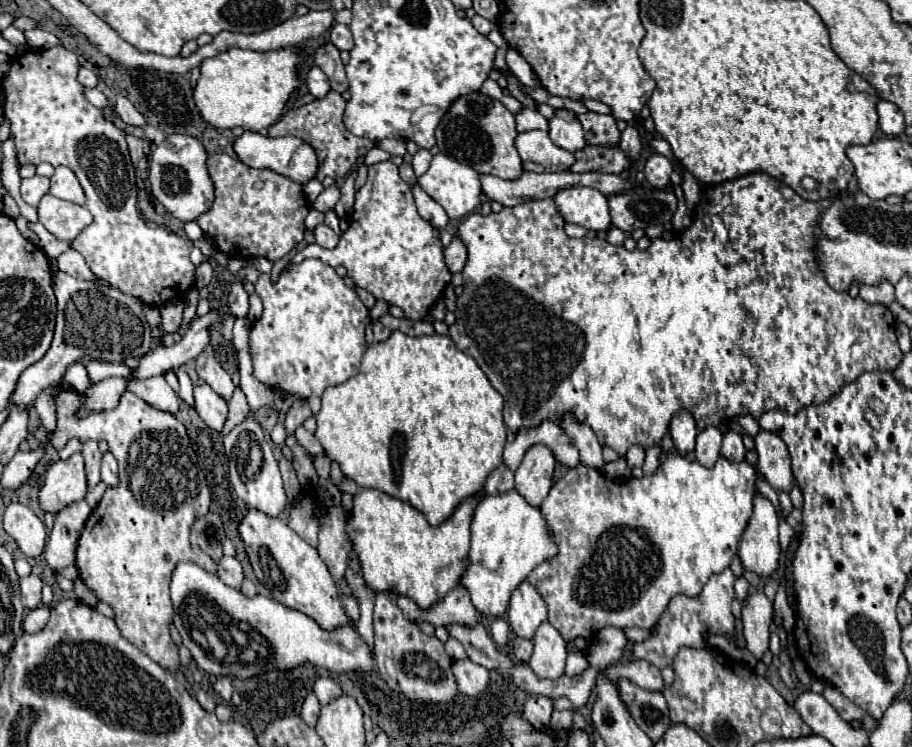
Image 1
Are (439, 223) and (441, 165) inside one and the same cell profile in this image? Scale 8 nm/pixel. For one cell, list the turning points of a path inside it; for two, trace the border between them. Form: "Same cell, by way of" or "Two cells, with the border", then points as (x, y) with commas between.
Two cells, with the border (417, 182), (434, 201), (442, 205), (450, 221)

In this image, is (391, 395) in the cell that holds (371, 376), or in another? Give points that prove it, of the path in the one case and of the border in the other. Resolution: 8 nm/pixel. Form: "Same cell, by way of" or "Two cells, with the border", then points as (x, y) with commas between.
Same cell, by way of (384, 383)

